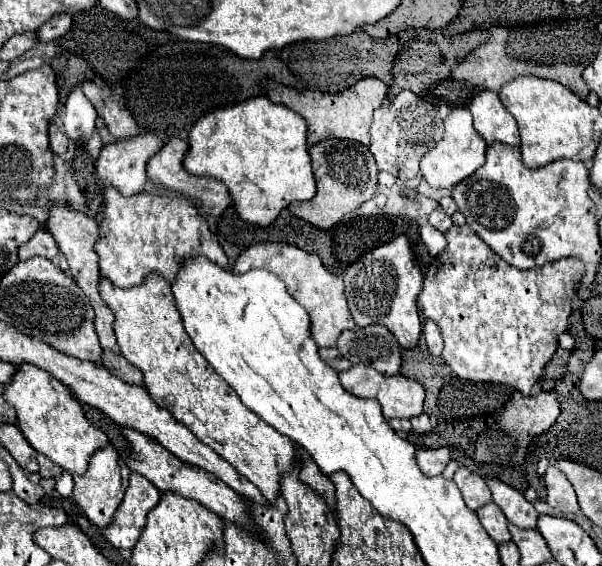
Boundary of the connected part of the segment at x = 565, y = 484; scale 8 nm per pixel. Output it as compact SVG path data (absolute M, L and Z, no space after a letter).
M549 466L543 480L547 486L547 504L551 504L553 508L557 508L561 512L577 512L579 510L575 490L573 490L571 482L567 480L567 476L559 472L559 468Z

